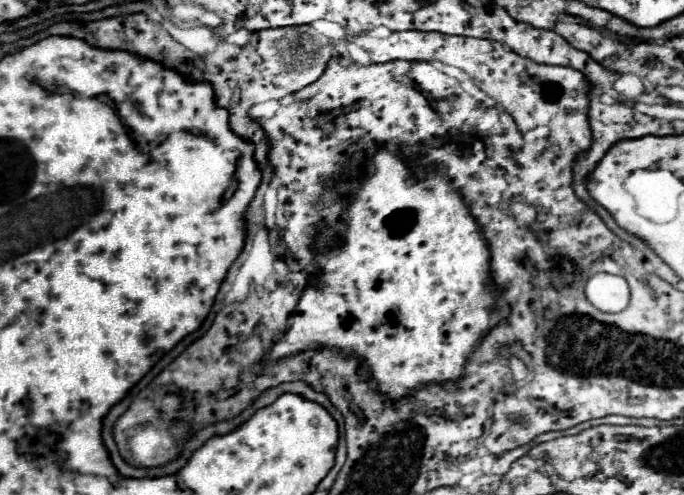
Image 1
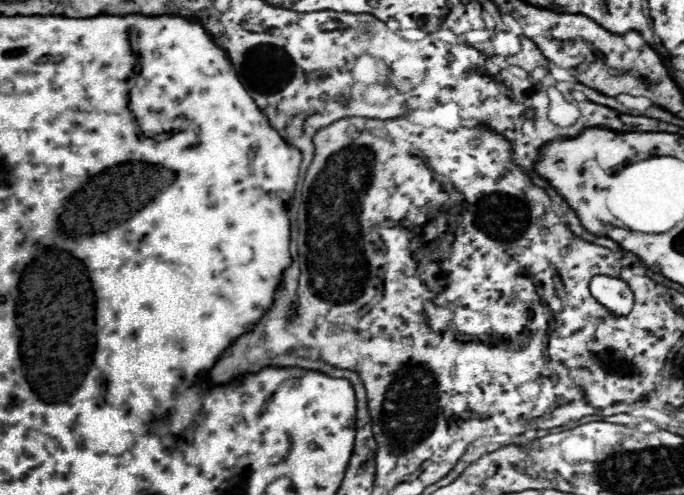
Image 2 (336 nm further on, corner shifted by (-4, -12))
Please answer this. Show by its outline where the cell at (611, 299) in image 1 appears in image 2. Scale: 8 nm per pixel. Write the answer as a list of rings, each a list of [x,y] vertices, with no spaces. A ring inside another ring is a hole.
[[[594,276],[590,282],[590,292],[598,304],[602,304],[614,316],[628,316],[634,306],[634,294],[620,278]]]

